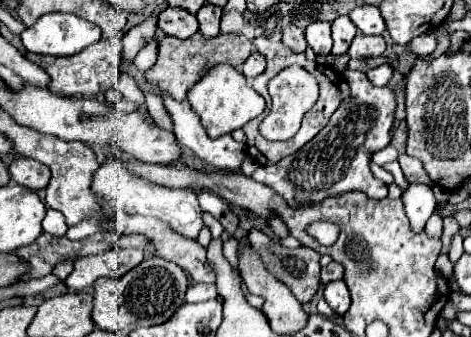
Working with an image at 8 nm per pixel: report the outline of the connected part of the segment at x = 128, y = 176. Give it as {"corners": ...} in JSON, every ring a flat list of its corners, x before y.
{"corners":[[109,155,109,161,105,165,101,165,93,177,93,191,97,195,103,197,103,201,107,203,105,209,111,211,111,215,115,213,115,209,119,207,125,213,137,213,137,215,151,215,157,217,165,223,169,223,177,233,195,239,201,231,203,223,203,211,197,203,195,193,191,193,189,189,167,189,149,181,143,181,141,177,135,177,133,173,129,173,121,163,117,163,115,155]]}

